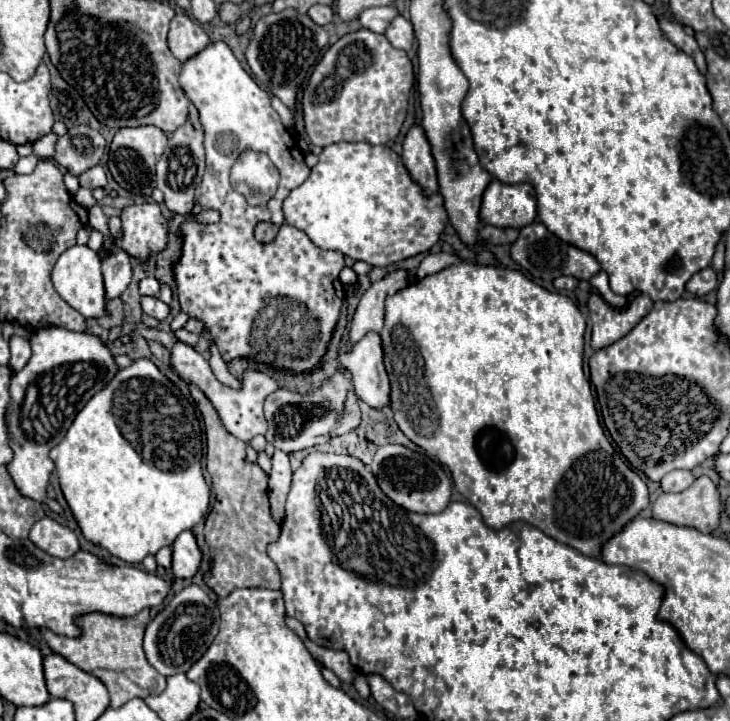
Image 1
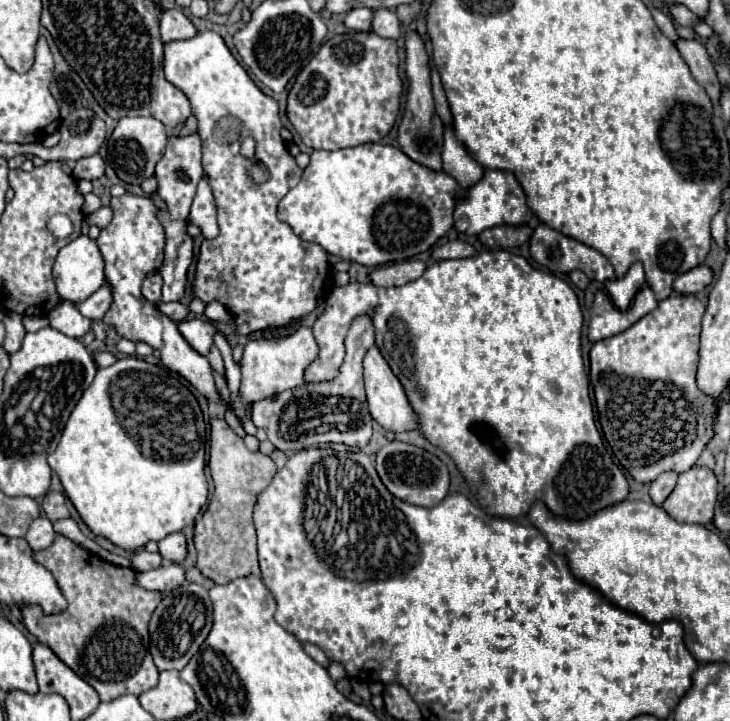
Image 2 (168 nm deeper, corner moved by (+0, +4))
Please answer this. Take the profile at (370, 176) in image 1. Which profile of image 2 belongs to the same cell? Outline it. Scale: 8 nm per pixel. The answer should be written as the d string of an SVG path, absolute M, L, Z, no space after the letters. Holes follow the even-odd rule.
M371 142L341 150L315 150L309 166L303 170L301 182L281 198L277 216L289 224L299 238L317 242L329 254L375 268L417 256L445 236L453 226L455 196L457 182L445 172L433 172L413 162L399 148Z

